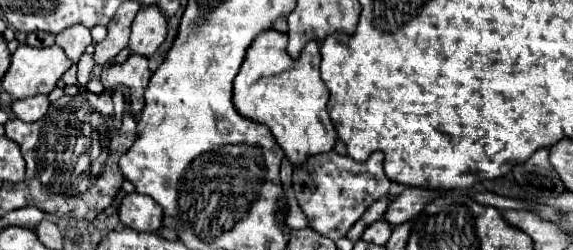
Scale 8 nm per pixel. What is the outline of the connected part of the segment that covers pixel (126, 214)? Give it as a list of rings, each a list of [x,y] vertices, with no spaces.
[[[139,193],[125,195],[119,207],[121,223],[137,231],[149,231],[149,233],[157,231],[161,227],[161,217],[163,217],[161,207],[157,207],[153,199]]]

